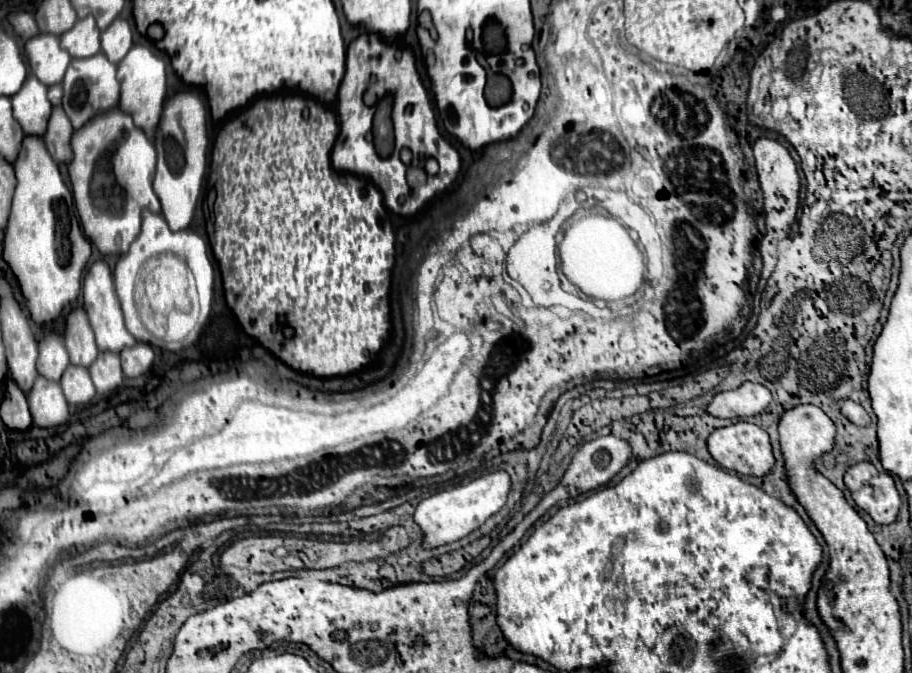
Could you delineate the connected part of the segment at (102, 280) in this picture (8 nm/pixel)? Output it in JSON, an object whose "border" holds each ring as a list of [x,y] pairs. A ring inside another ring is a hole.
{"border":[[[96,260],[86,276],[84,276],[84,284],[82,284],[82,296],[84,296],[84,310],[88,314],[88,320],[90,320],[90,326],[96,334],[96,344],[98,344],[98,350],[110,350],[110,352],[120,352],[122,348],[130,346],[130,344],[136,344],[134,336],[126,330],[124,326],[124,318],[122,318],[122,308],[120,308],[120,302],[116,298],[116,292],[114,292],[114,282],[112,282],[112,272],[110,272],[110,266],[104,262],[104,260]]]}

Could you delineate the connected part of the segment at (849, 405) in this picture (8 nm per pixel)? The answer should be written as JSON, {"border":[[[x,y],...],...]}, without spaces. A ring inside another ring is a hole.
{"border":[[[844,400],[844,404],[842,404],[842,414],[844,414],[852,424],[870,424],[868,412],[866,412],[858,402]]]}

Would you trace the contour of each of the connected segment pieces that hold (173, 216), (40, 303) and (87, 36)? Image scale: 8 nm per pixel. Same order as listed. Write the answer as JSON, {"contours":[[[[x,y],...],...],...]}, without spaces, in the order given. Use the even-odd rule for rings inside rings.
{"contours":[[[[178,92],[164,102],[154,134],[154,146],[158,152],[154,192],[162,204],[162,216],[172,230],[184,230],[192,222],[196,200],[206,174],[206,108],[196,92]]],[[[24,136],[22,140],[22,148],[18,152],[18,158],[14,162],[14,172],[18,178],[16,184],[16,192],[14,192],[14,200],[12,200],[12,212],[10,212],[10,220],[8,220],[8,228],[6,228],[6,238],[4,238],[4,260],[8,262],[8,266],[12,268],[14,276],[20,282],[22,294],[28,300],[28,310],[34,322],[42,324],[42,322],[52,322],[56,320],[62,310],[72,304],[78,294],[80,294],[80,280],[82,280],[82,270],[87,267],[92,253],[90,241],[83,234],[79,218],[74,203],[67,206],[69,226],[69,239],[71,239],[71,258],[66,264],[60,264],[58,258],[58,250],[56,250],[56,230],[58,230],[58,216],[56,216],[56,204],[64,202],[64,198],[70,196],[70,190],[66,188],[58,164],[50,158],[50,154],[46,152],[46,146],[42,142],[40,136]]],[[[94,16],[78,20],[68,32],[60,36],[60,46],[70,52],[72,58],[88,58],[100,52],[100,30]]]]}

